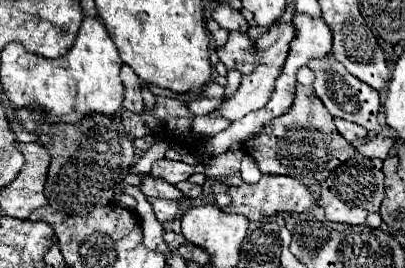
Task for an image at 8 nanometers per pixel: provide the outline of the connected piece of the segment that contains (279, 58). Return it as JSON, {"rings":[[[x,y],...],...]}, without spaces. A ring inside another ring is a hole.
{"rings":[[[277,21],[277,23],[273,23],[273,25],[269,27],[269,31],[263,33],[263,35],[257,39],[257,49],[261,51],[261,59],[263,59],[261,67],[257,67],[251,75],[245,75],[245,77],[243,77],[239,91],[237,91],[231,99],[225,99],[223,105],[215,111],[215,115],[223,115],[223,117],[227,117],[229,121],[235,121],[235,119],[241,119],[243,115],[247,115],[247,113],[251,113],[251,111],[263,107],[263,105],[269,101],[269,97],[271,97],[271,93],[273,93],[273,87],[275,87],[275,81],[277,81],[277,77],[279,77],[281,71],[283,71],[283,63],[285,63],[285,59],[287,59],[287,55],[289,55],[289,45],[291,45],[293,39],[295,39],[295,25],[293,25],[293,21],[289,21],[289,23],[287,23],[287,21]]]}

